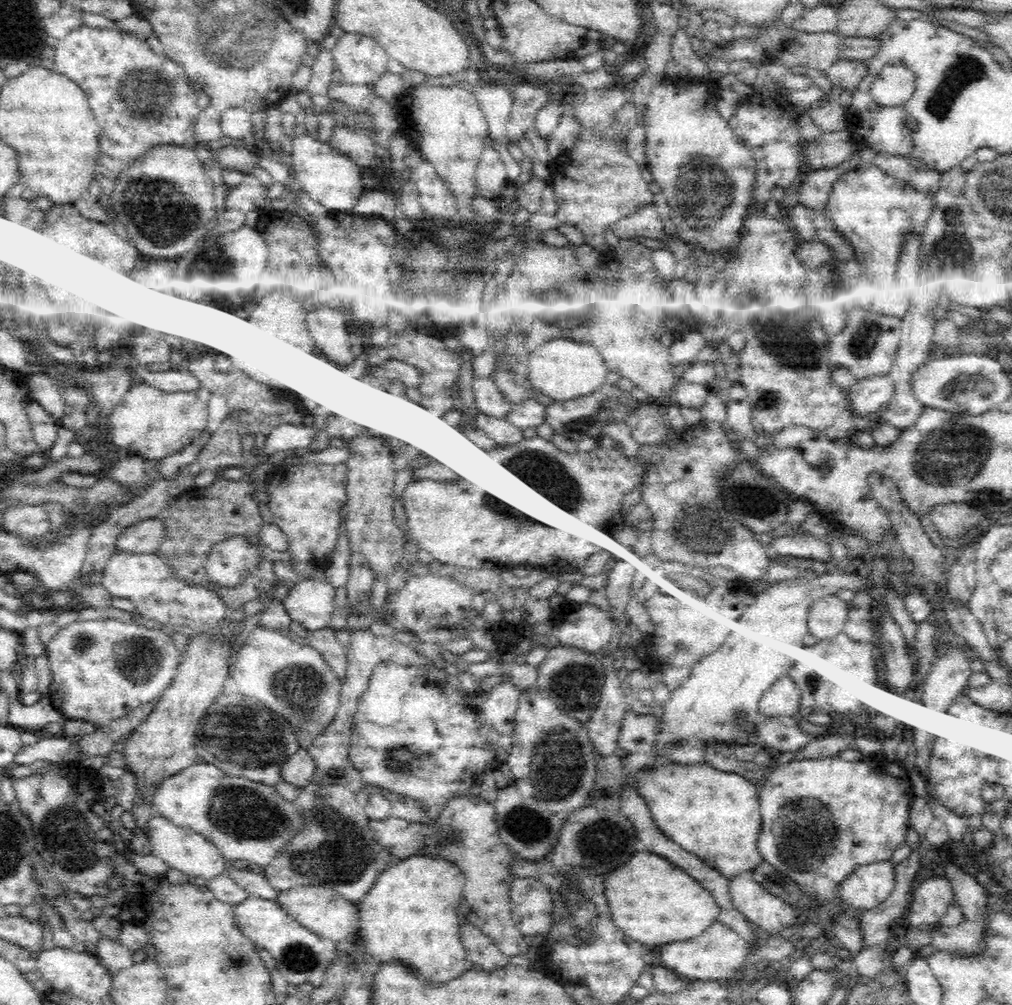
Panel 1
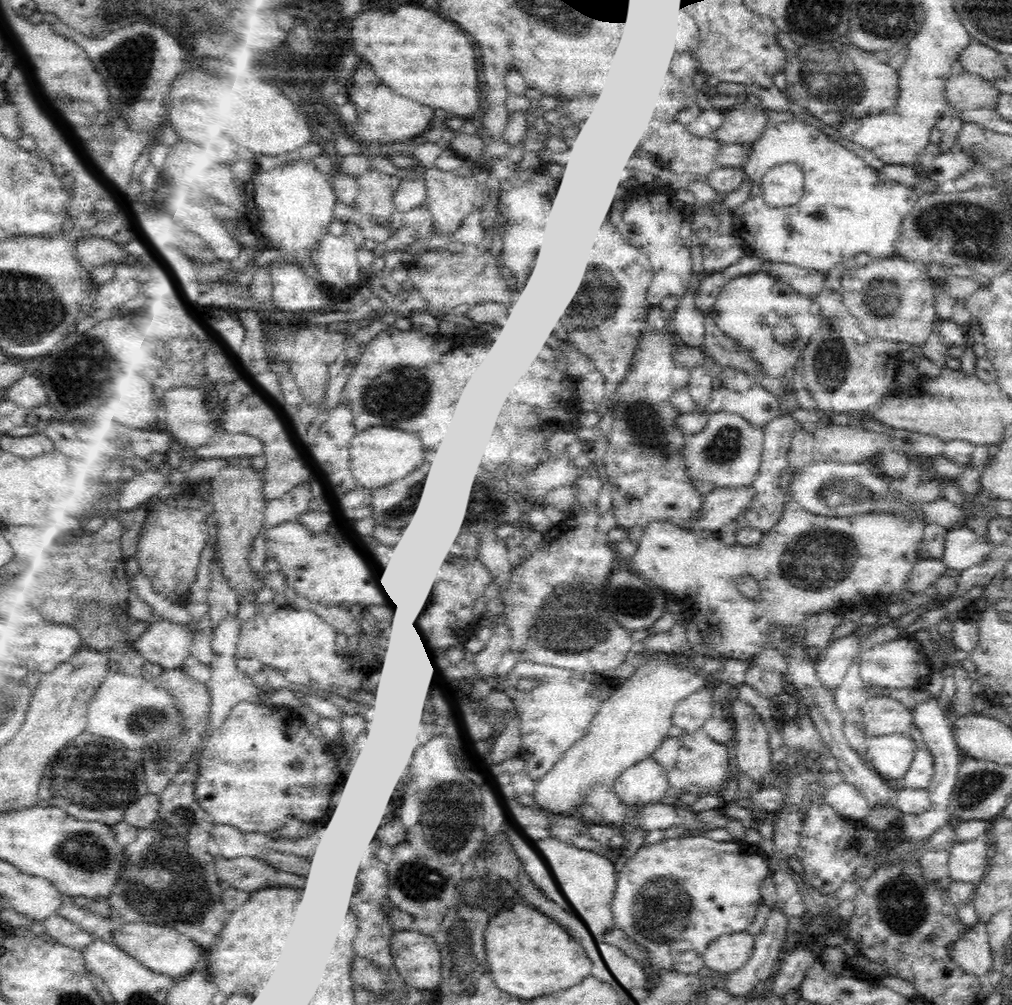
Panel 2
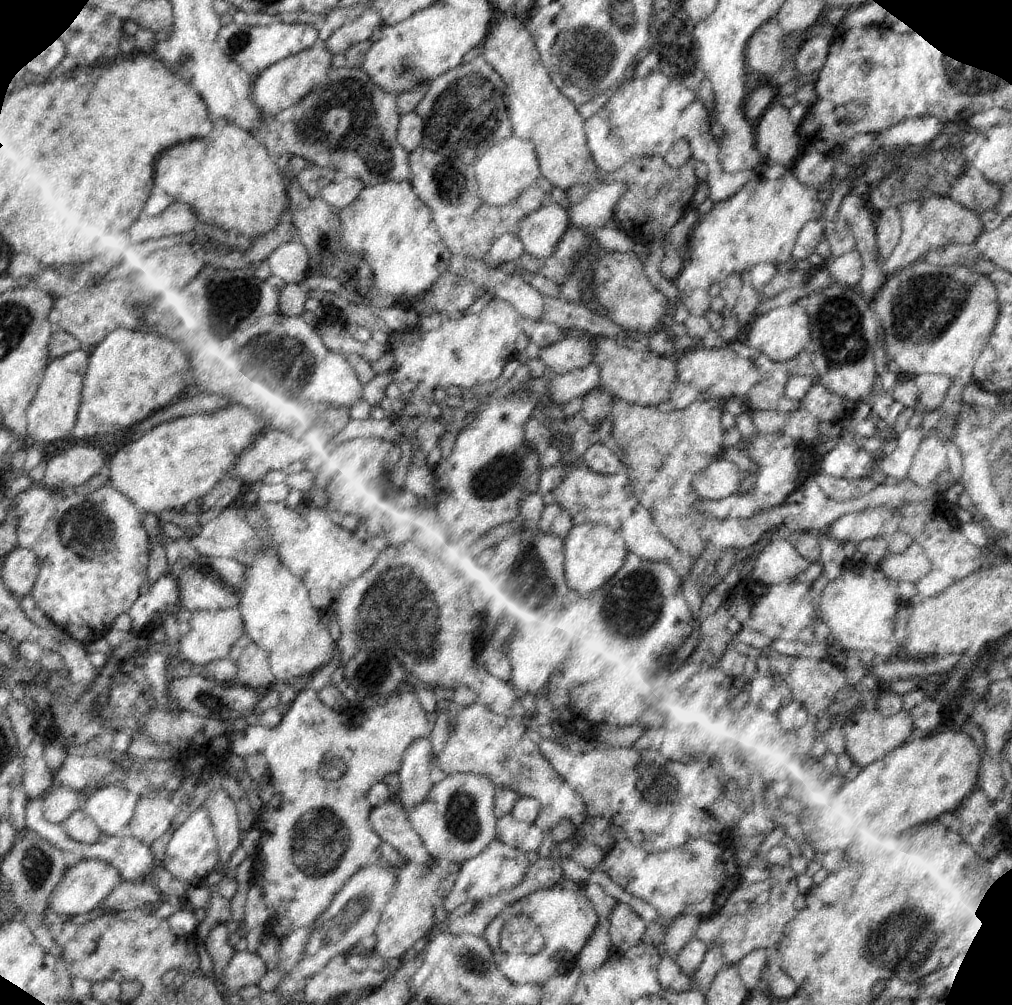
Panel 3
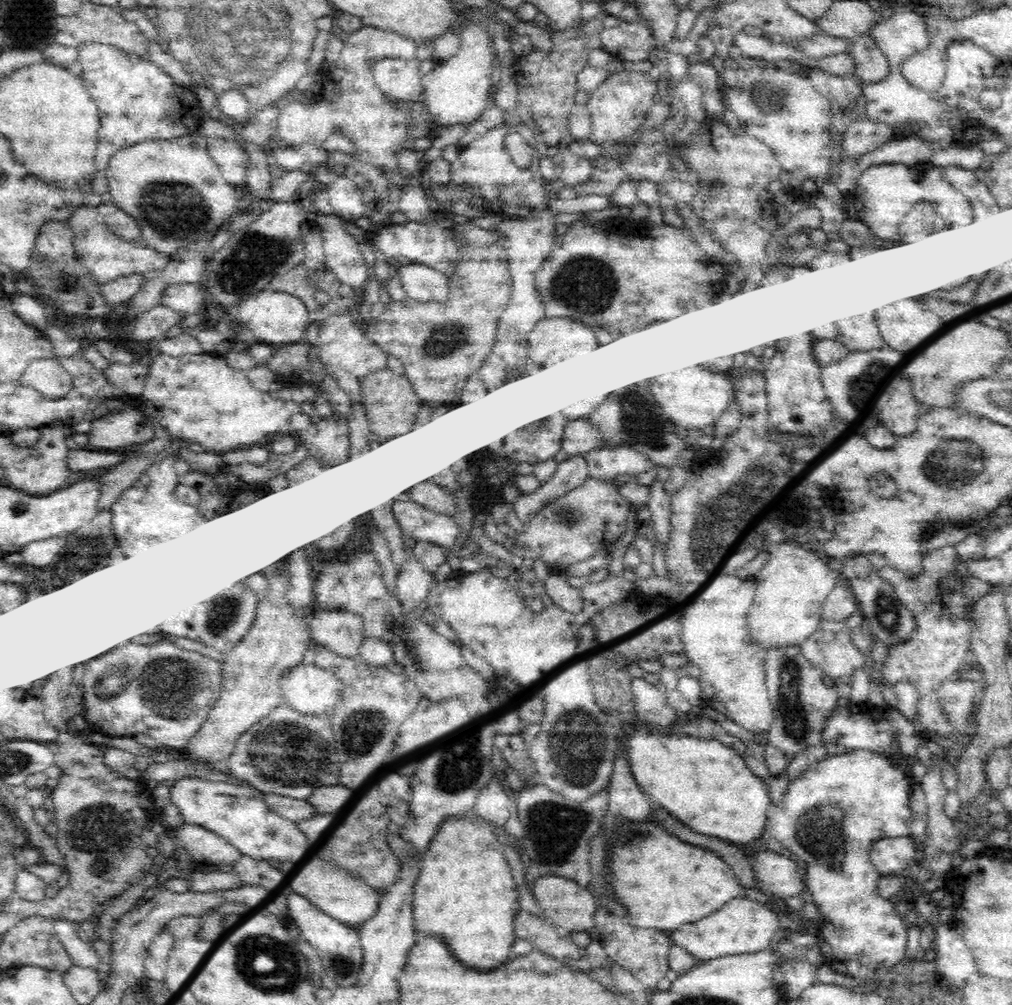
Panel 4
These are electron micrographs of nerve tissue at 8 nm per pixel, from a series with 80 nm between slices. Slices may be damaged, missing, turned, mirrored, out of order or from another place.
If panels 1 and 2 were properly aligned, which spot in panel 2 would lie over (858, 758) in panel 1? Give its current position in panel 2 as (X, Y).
(720, 836)

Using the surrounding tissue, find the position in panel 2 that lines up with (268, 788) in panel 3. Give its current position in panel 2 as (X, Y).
(797, 632)

